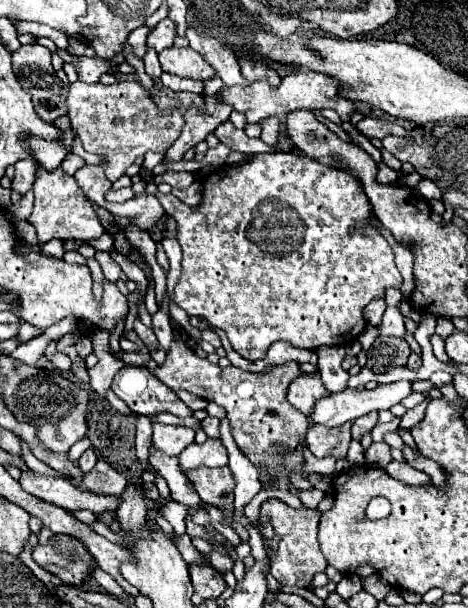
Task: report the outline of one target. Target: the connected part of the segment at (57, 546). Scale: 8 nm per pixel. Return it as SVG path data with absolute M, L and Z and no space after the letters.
M52 534L46 546L36 546L32 552L34 560L56 574L64 584L82 586L92 576L96 560L88 548L70 534Z

